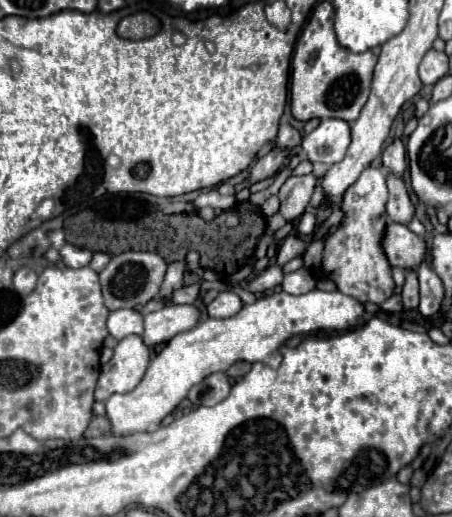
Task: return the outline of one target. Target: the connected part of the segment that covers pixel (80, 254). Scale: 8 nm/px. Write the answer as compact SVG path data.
M64 245L60 249L60 255L64 259L64 263L72 269L78 269L78 267L86 267L92 259L92 253L88 249L80 249L80 247L74 247L74 245Z

